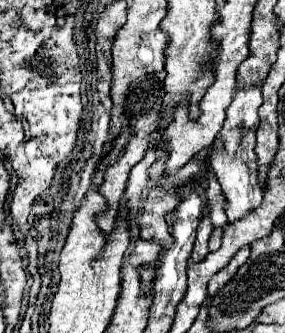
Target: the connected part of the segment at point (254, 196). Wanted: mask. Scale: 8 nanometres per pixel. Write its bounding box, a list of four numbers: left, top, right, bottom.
[208,130,262,222]

